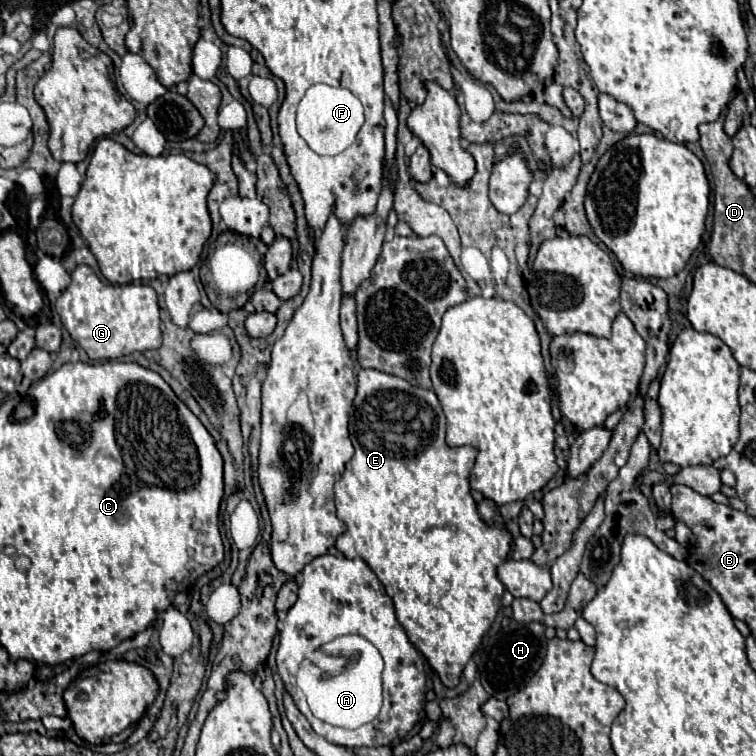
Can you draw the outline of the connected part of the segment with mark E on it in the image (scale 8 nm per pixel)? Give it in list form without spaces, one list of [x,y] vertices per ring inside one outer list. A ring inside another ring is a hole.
[[[360,370],[360,374],[358,374],[358,392],[356,392],[354,406],[352,406],[352,412],[350,412],[350,438],[352,438],[352,444],[354,444],[354,456],[346,464],[344,476],[334,486],[336,514],[346,524],[346,532],[338,538],[336,548],[346,558],[356,558],[356,556],[362,558],[376,572],[376,576],[380,578],[380,582],[386,588],[386,594],[394,600],[396,618],[404,626],[410,642],[426,656],[430,666],[440,676],[442,684],[446,688],[454,688],[460,682],[460,674],[462,674],[464,666],[468,664],[474,650],[482,642],[482,636],[490,630],[490,626],[492,626],[494,618],[496,618],[496,612],[500,608],[500,600],[502,600],[502,594],[504,594],[504,584],[496,578],[496,568],[508,558],[510,534],[508,534],[508,530],[498,528],[498,526],[490,528],[478,518],[476,502],[470,496],[470,484],[468,484],[470,470],[472,470],[472,464],[474,464],[474,458],[476,458],[476,450],[470,448],[470,446],[450,448],[450,446],[446,446],[444,436],[446,436],[446,416],[444,416],[444,412],[440,408],[440,402],[438,402],[436,394],[432,390],[412,386],[402,378],[390,376],[390,374],[380,372],[380,370]]]

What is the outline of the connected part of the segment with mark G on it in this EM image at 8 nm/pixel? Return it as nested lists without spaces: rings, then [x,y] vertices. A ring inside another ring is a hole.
[[[78,266],[72,272],[72,284],[56,300],[56,310],[64,328],[70,332],[90,360],[112,360],[136,350],[152,350],[162,344],[160,308],[152,286],[142,282],[125,285],[102,282],[90,266]]]

